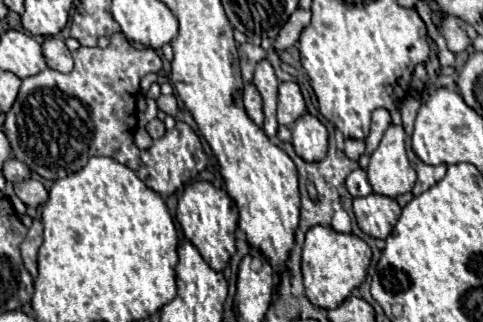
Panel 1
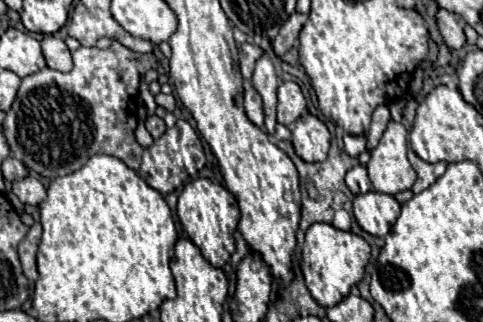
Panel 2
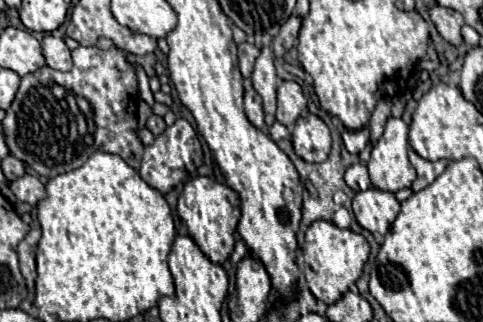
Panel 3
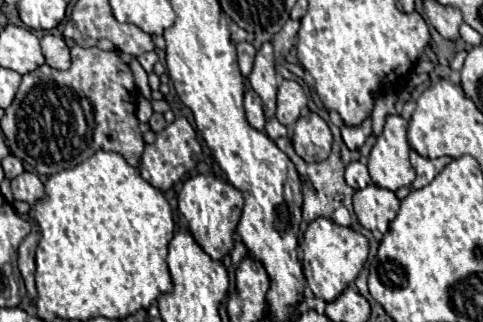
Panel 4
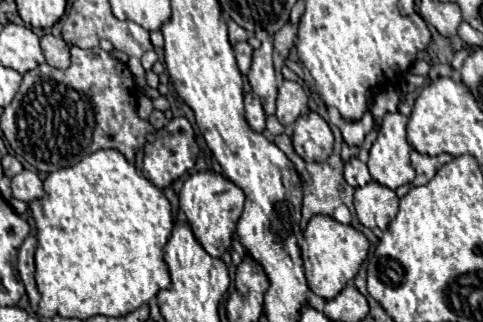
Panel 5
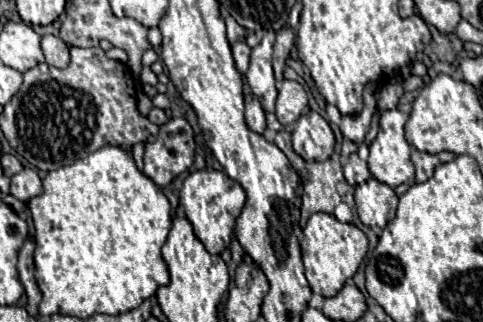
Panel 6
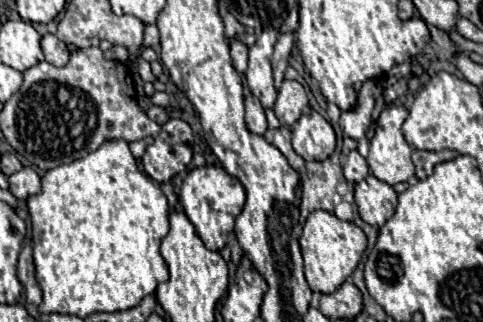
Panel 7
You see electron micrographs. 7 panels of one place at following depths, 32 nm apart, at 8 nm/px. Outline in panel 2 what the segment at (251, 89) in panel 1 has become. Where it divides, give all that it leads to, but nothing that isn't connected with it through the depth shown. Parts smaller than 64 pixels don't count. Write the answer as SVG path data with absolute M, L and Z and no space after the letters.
M246 80L244 82L244 108L248 118L258 126L264 128L264 112L262 112L262 98L260 94L254 90L254 86Z

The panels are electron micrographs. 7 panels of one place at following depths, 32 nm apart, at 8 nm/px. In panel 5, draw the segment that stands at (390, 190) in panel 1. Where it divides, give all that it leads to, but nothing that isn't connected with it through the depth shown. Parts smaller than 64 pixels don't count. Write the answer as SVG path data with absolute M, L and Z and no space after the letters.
M386 112L378 138L370 148L368 170L372 178L392 190L414 180L410 164L410 144L406 142L408 118L400 112Z

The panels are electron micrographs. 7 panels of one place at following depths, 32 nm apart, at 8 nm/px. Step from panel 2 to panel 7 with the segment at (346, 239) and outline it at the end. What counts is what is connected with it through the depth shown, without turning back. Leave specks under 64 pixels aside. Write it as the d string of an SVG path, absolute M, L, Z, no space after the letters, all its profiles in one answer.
M326 210L312 212L302 228L300 248L304 256L304 274L314 292L334 292L340 284L354 272L364 250L366 250L366 234L354 222L340 220L336 214Z

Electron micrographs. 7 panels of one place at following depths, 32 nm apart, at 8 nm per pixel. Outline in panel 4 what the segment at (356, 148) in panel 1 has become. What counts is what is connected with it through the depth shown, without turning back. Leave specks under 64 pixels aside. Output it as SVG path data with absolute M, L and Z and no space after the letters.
M368 116L362 124L358 124L358 126L342 126L340 130L342 130L342 138L344 138L346 146L350 150L356 150L356 148L362 148L366 136L372 134L372 120Z

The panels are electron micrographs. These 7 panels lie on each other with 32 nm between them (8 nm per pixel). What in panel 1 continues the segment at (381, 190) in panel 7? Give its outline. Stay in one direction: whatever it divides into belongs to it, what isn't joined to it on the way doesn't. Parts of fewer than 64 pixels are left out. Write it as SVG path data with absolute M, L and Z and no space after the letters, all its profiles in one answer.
M368 194L354 198L354 216L362 232L366 232L372 238L386 238L392 228L396 226L396 220L400 218L400 206L394 198L382 196L382 194Z

